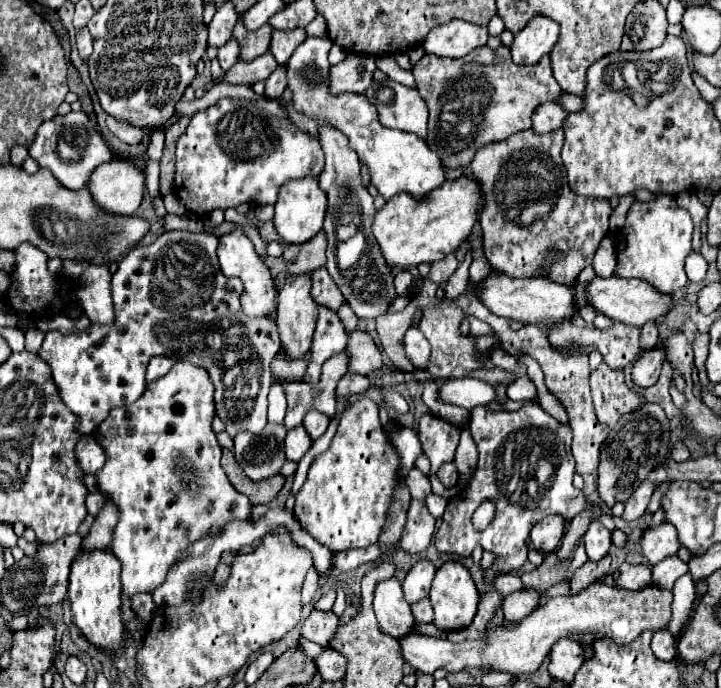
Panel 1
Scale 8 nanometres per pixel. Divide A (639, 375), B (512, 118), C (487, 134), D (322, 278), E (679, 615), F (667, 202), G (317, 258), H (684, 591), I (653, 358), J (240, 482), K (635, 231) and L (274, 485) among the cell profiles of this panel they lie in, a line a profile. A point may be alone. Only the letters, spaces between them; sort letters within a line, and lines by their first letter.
A I
B C
D
E H
F K
G
J L

